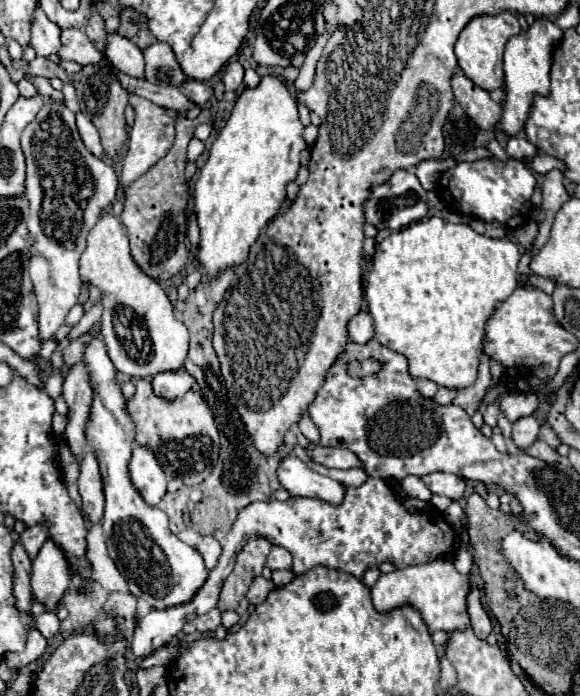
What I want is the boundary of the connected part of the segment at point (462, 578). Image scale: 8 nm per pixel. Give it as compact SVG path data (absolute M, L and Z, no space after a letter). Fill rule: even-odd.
M436 558L432 562L408 566L404 570L394 570L392 574L382 574L378 582L372 586L372 602L378 612L390 612L392 608L398 608L402 604L414 606L430 632L444 630L444 632L454 632L454 630L464 630L470 628L470 616L466 610L466 596L472 590L474 582L470 574L460 574L454 568L452 560Z

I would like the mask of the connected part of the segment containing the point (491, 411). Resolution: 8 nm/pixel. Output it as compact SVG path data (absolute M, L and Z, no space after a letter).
M482 404L482 406L480 406L480 412L482 412L482 416L484 416L484 422L486 422L490 428L494 428L500 410L498 410L496 406L486 406L486 404Z

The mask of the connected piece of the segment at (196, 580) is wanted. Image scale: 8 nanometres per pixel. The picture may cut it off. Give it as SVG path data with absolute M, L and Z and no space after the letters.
M92 338L86 344L82 360L88 368L90 386L94 392L86 426L86 442L96 452L104 482L106 512L102 518L102 528L106 534L108 552L116 560L118 570L124 574L130 592L144 598L152 608L164 610L168 606L188 602L208 578L204 560L192 546L180 542L170 532L168 516L160 508L146 504L128 476L128 460L134 446L134 424L128 416L126 400L116 380L116 368L102 338Z

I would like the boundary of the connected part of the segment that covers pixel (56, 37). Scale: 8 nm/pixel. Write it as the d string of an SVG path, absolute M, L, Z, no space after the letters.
M40 6L34 8L30 46L36 50L38 56L44 56L44 58L56 56L60 50L60 28L46 18Z

